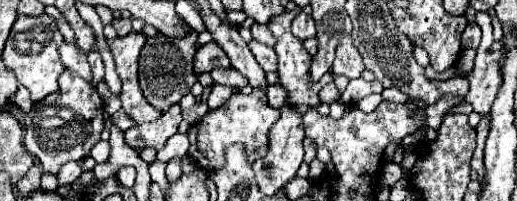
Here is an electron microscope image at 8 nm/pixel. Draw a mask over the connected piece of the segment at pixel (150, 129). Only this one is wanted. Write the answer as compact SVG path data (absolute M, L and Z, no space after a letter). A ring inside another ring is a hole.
M179 104L169 108L159 120L149 122L149 124L139 124L135 128L129 128L125 132L125 144L133 150L137 148L155 148L161 150L165 142L177 134L181 122L181 108Z

